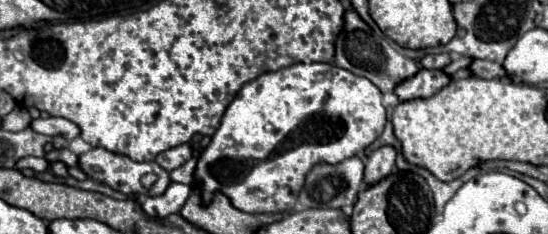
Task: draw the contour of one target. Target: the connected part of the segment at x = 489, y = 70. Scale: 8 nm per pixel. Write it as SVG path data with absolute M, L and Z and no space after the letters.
M475 59L473 65L471 65L471 71L481 77L481 79L503 79L507 77L507 71L501 63L495 63L495 61L481 61L481 59Z

